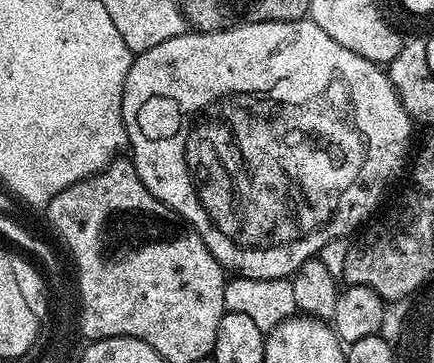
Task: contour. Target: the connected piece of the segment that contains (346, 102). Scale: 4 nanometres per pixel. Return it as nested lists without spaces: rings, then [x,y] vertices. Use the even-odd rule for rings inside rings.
[[[308,19],[299,21],[247,23],[246,25],[236,25],[233,29],[218,29],[214,33],[186,31],[179,34],[175,39],[167,39],[167,43],[159,43],[159,47],[151,47],[151,51],[143,51],[142,53],[136,54],[131,63],[131,67],[127,71],[127,83],[123,87],[123,107],[121,108],[121,114],[123,115],[123,123],[125,124],[128,148],[130,150],[133,148],[131,160],[133,166],[137,168],[139,179],[143,179],[143,187],[147,187],[147,191],[151,191],[151,195],[155,195],[155,199],[159,199],[163,204],[167,207],[171,207],[179,214],[182,222],[190,225],[191,228],[199,234],[203,239],[203,243],[207,243],[211,255],[215,255],[217,262],[225,266],[226,270],[232,271],[234,274],[242,277],[250,277],[251,279],[257,280],[273,280],[276,277],[292,278],[297,268],[300,267],[304,261],[314,260],[325,244],[330,243],[331,240],[348,238],[350,235],[356,234],[358,230],[362,228],[360,225],[376,211],[377,204],[381,201],[381,196],[388,191],[389,184],[397,177],[397,172],[399,172],[404,165],[406,168],[407,157],[405,161],[405,152],[408,151],[409,144],[413,141],[413,128],[415,128],[413,118],[410,117],[407,110],[403,107],[403,103],[399,99],[395,87],[389,81],[388,72],[386,72],[382,66],[376,65],[374,61],[363,59],[363,55],[355,55],[355,51],[347,51],[347,47],[342,47],[341,44],[335,43],[335,39],[331,39],[331,35],[327,35],[327,31],[323,31],[323,27],[319,27],[315,22]]]

